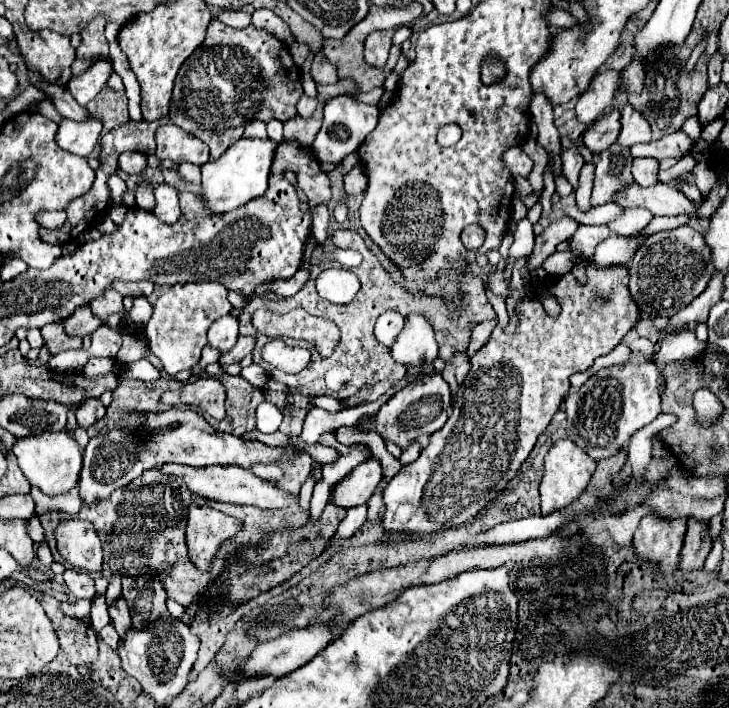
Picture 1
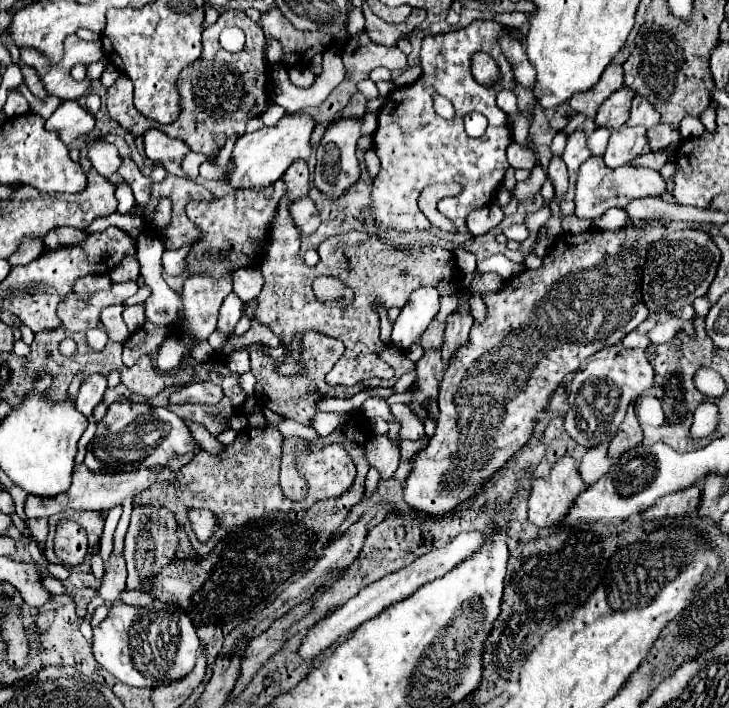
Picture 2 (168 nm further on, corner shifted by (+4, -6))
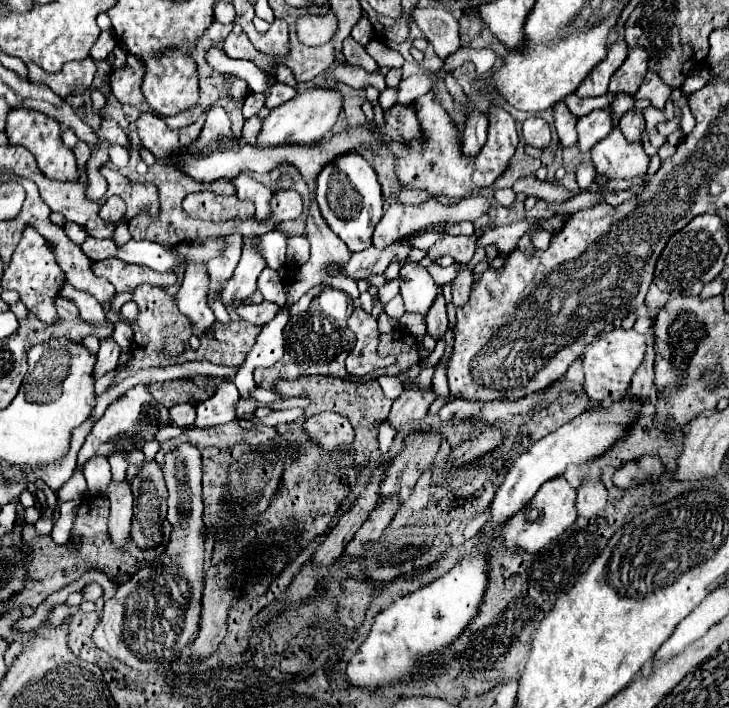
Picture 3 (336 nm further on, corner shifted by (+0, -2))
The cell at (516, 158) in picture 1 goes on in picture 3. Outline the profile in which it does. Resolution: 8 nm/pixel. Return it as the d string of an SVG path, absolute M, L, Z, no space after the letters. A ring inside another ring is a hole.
M528 117L522 125L522 133L524 133L524 141L528 145L534 145L534 147L546 147L552 139L552 133L550 133L550 125L542 119L542 117Z

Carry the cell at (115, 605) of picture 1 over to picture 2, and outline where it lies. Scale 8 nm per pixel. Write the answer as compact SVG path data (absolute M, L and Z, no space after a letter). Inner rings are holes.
M112 555L110 557L110 565L108 565L106 573L104 573L102 585L98 589L100 597L104 599L104 603L108 607L112 607L116 601L120 601L120 595L126 589L124 583L126 583L126 563L124 563L124 557Z

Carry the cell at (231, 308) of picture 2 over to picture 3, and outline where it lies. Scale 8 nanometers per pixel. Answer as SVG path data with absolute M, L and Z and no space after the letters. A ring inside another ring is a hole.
M244 237L244 249L238 267L234 269L234 275L226 283L222 291L222 303L242 303L256 291L256 279L260 271L266 267L264 257L260 255L256 247L256 237Z

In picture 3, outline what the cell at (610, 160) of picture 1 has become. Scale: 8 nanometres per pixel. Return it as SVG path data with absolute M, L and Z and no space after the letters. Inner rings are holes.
M632 109L632 111L626 111L620 119L620 127L626 135L626 139L632 139L632 141L642 141L642 131L646 129L644 125L644 115L642 111L638 109Z

